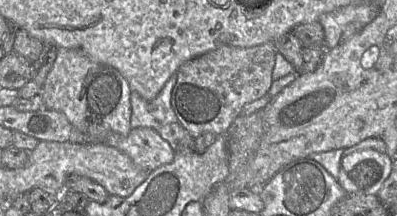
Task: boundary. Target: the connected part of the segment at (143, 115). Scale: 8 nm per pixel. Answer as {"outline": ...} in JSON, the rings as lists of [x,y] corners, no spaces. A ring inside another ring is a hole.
{"outline":[[[177,73],[168,79],[153,100],[146,100],[136,91],[131,91],[131,129],[148,127],[157,131],[167,124],[178,121],[171,104],[172,92],[176,82]]]}

